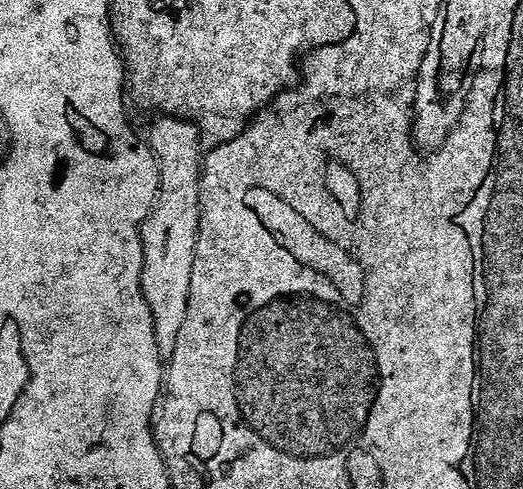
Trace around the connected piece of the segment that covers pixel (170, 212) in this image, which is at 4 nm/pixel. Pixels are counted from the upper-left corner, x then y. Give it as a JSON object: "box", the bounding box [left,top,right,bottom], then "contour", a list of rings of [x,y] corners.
{"box":[143,115,205,354],"contour":[[[160,115],[151,124],[149,143],[159,162],[159,201],[143,223],[143,293],[149,310],[153,310],[153,322],[157,330],[157,346],[160,352],[170,354],[181,344],[181,326],[185,326],[185,314],[189,310],[189,286],[193,278],[193,258],[197,250],[199,223],[201,222],[201,178],[205,145],[202,136],[189,120],[176,120],[174,116]]]}

